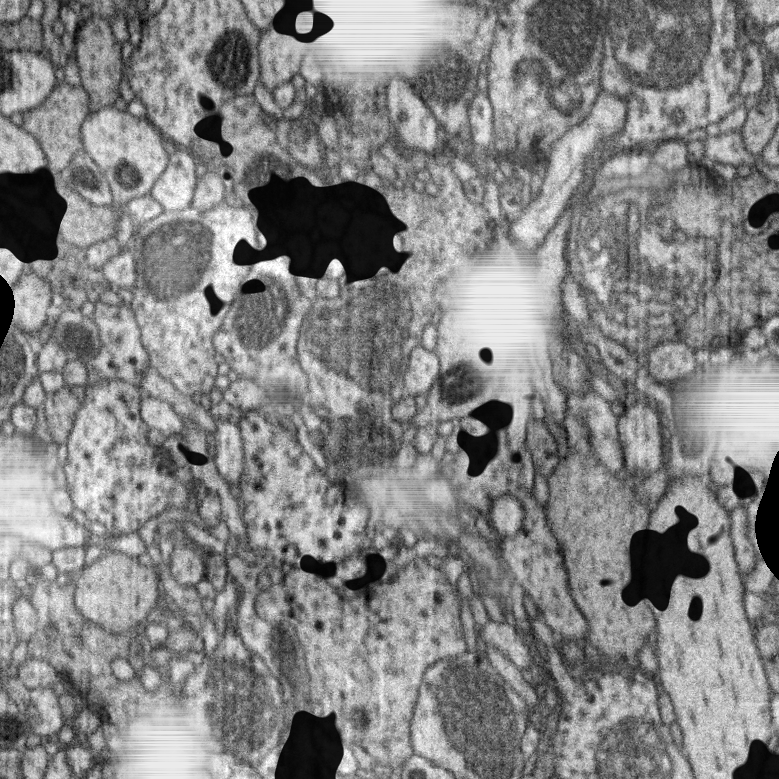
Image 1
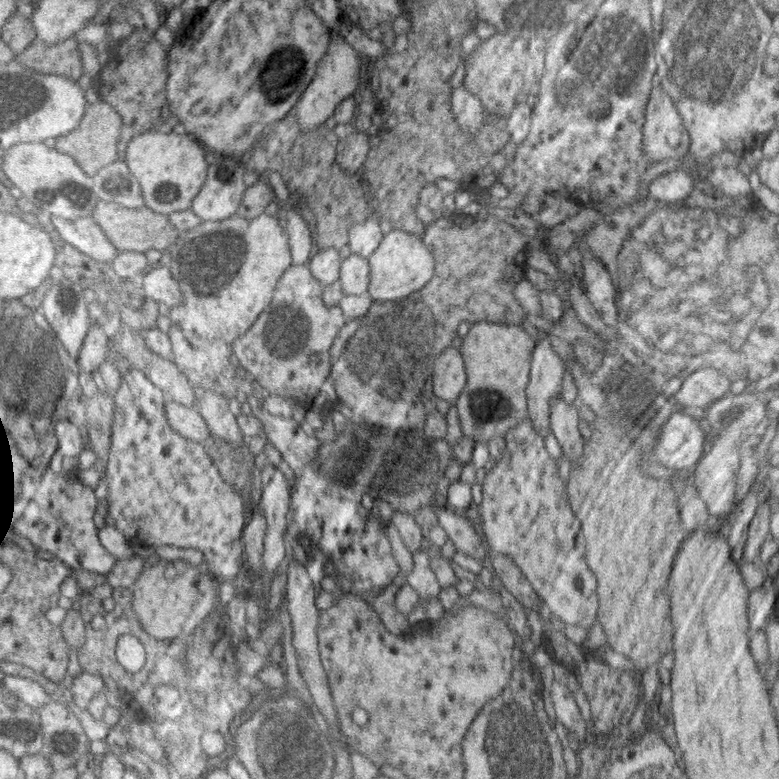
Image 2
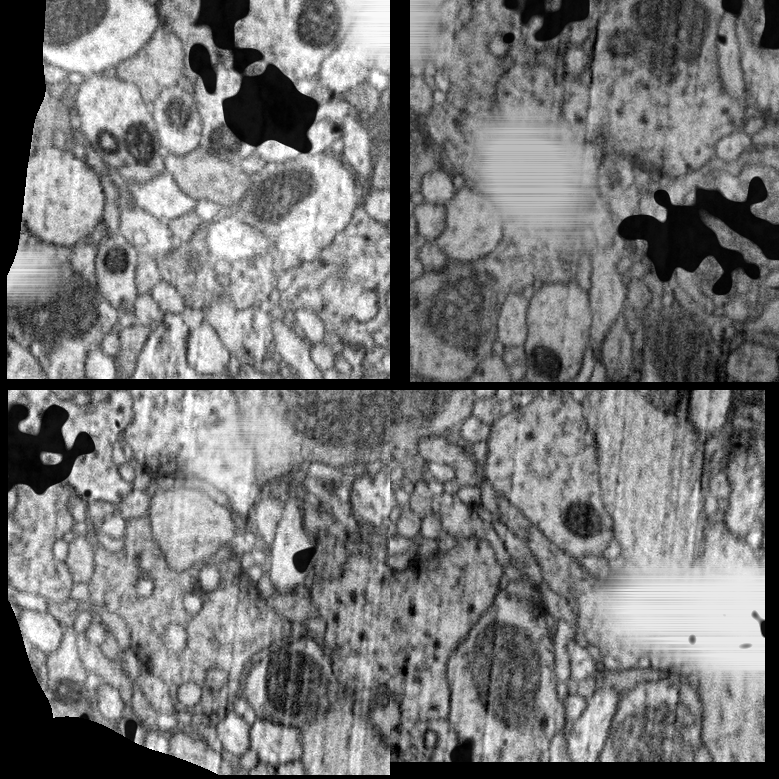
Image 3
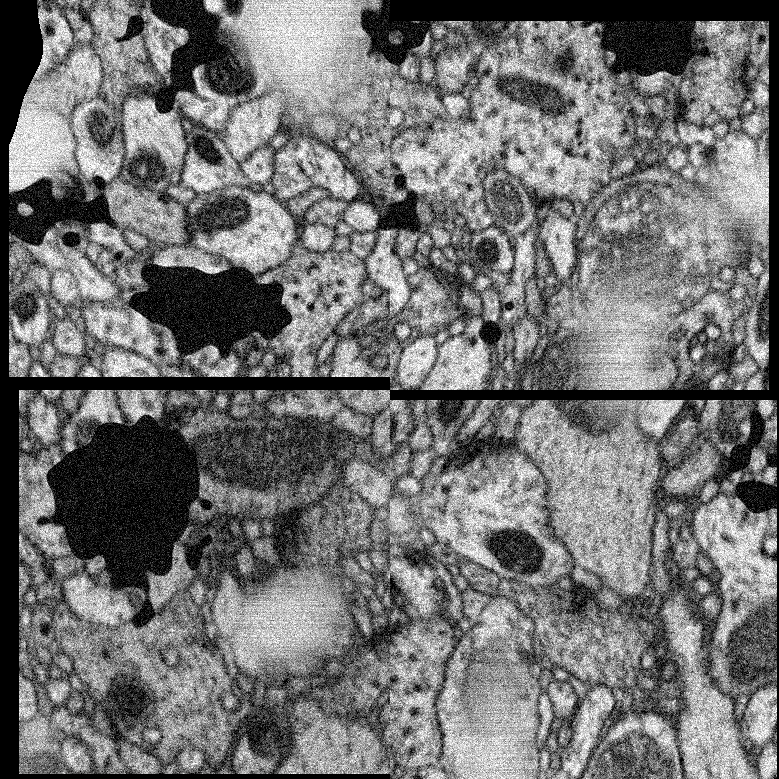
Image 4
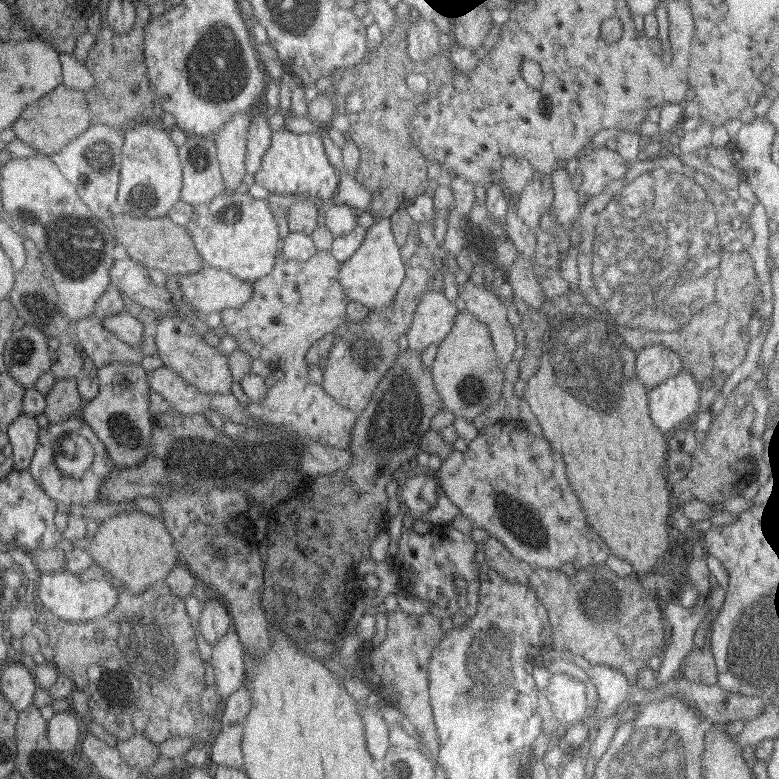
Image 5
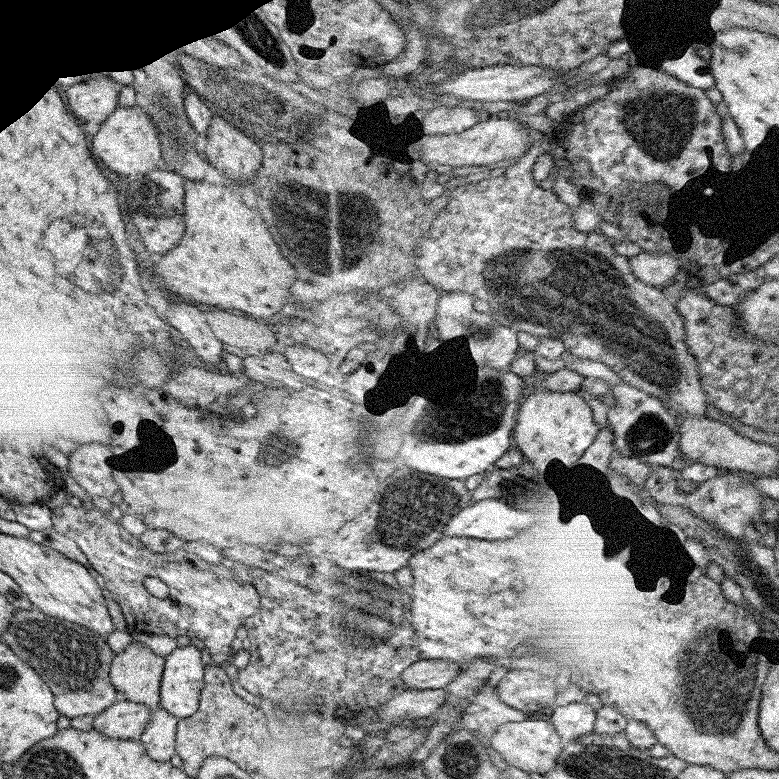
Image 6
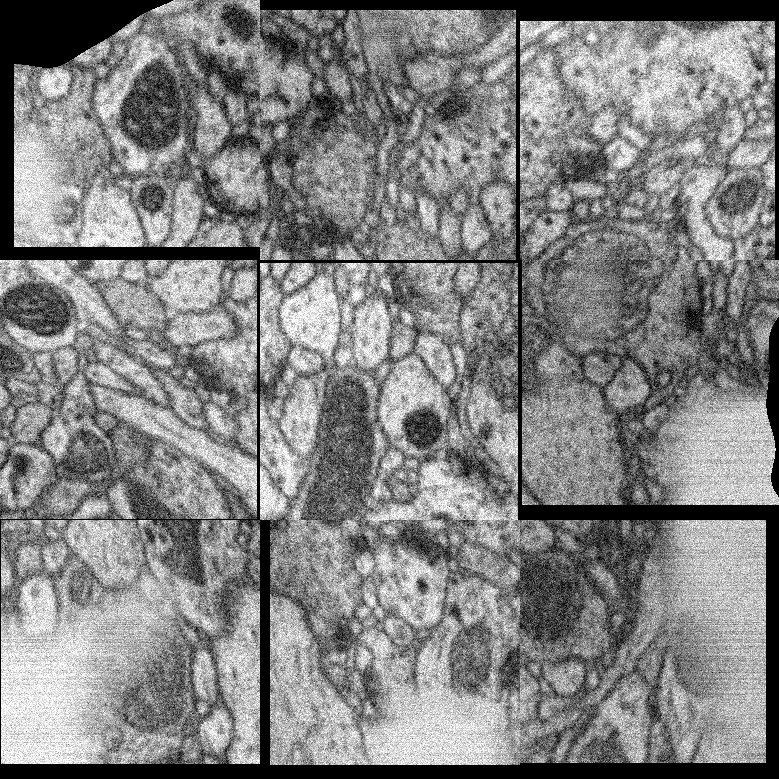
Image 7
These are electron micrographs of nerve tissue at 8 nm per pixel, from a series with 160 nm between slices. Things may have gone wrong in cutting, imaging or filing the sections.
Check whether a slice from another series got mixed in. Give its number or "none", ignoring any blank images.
6

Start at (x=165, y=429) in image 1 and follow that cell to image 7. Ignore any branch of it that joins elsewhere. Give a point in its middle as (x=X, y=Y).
(x=82, y=446)

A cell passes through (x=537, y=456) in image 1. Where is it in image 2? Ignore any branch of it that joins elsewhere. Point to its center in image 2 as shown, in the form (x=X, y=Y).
(x=564, y=418)

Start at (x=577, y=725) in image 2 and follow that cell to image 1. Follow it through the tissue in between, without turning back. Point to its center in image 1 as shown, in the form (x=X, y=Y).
(x=504, y=637)

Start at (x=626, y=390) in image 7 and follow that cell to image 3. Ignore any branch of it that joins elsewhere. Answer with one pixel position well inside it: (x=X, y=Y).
(x=711, y=398)

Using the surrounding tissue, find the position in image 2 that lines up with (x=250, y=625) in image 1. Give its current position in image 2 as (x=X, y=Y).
(x=294, y=652)

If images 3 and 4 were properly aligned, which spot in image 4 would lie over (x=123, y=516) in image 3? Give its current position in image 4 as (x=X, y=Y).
(x=85, y=569)

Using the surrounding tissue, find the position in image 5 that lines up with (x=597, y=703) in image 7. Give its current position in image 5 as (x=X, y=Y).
(x=649, y=702)

